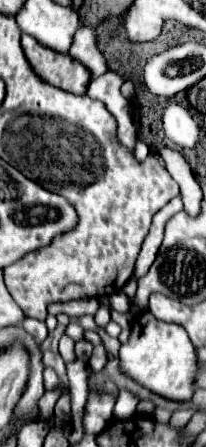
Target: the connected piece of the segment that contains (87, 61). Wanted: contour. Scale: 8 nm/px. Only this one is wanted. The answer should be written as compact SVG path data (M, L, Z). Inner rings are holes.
M92 27L78 29L76 31L74 41L72 41L72 47L70 47L68 53L74 59L82 61L92 71L92 77L98 77L98 75L102 75L102 73L108 71L106 61L104 61L104 55L96 47L96 35L94 35Z

